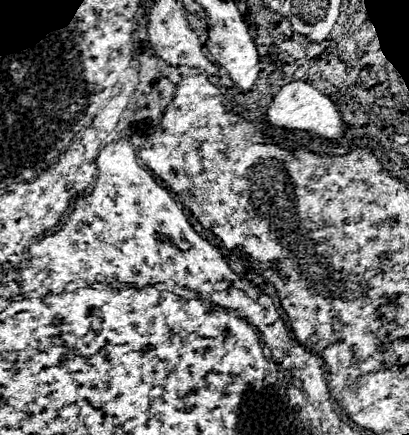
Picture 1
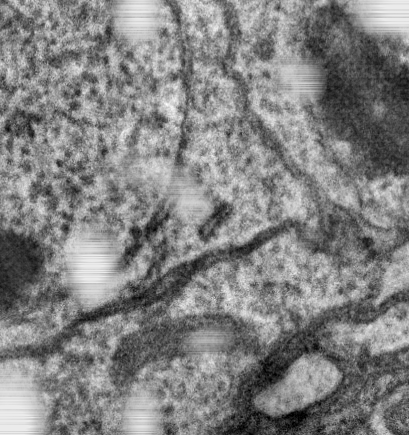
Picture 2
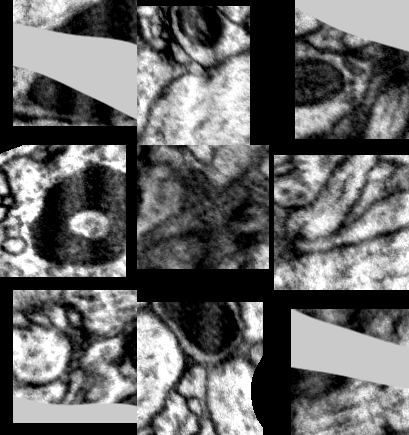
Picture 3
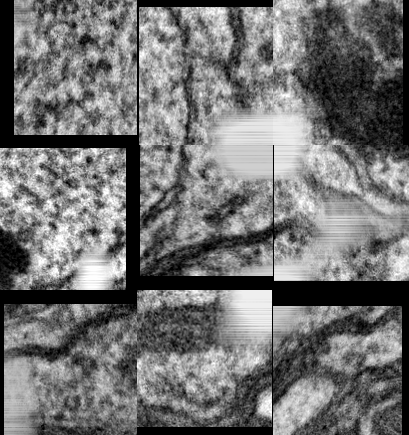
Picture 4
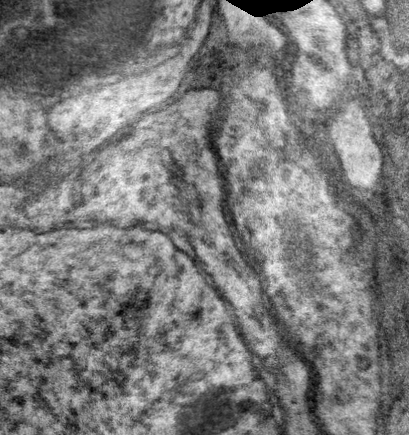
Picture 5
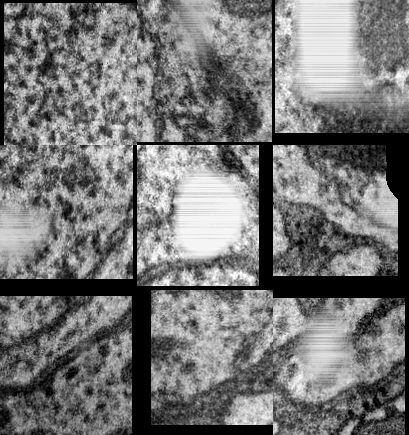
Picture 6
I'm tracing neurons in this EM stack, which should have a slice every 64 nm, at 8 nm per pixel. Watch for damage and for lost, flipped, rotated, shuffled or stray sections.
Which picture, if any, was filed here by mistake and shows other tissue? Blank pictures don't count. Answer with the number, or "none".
3

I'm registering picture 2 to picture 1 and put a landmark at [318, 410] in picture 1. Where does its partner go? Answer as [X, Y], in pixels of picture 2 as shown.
[0, 332]

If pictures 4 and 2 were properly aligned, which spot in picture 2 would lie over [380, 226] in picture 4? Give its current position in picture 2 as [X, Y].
[374, 238]

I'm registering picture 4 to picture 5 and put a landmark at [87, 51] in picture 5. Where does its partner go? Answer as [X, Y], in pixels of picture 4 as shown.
[351, 107]

